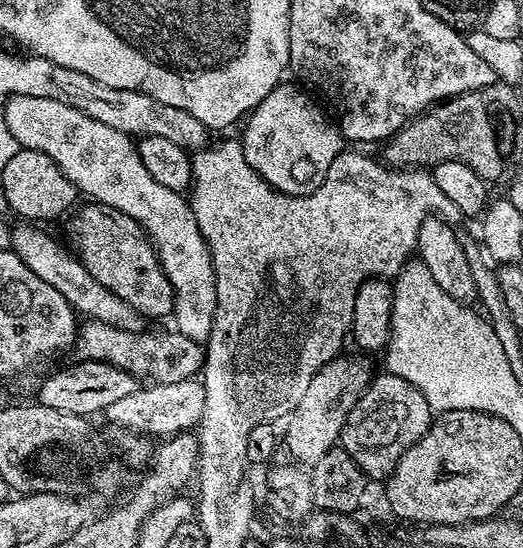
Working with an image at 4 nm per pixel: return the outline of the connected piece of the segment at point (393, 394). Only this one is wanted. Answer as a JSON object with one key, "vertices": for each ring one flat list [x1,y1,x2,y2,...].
{"vertices":[[387,372,377,373,346,416,338,446,348,453,354,464,358,464,365,479,384,480,392,473,401,456,431,428,433,417,434,411,426,396,422,396,410,380,402,380,402,376]]}

